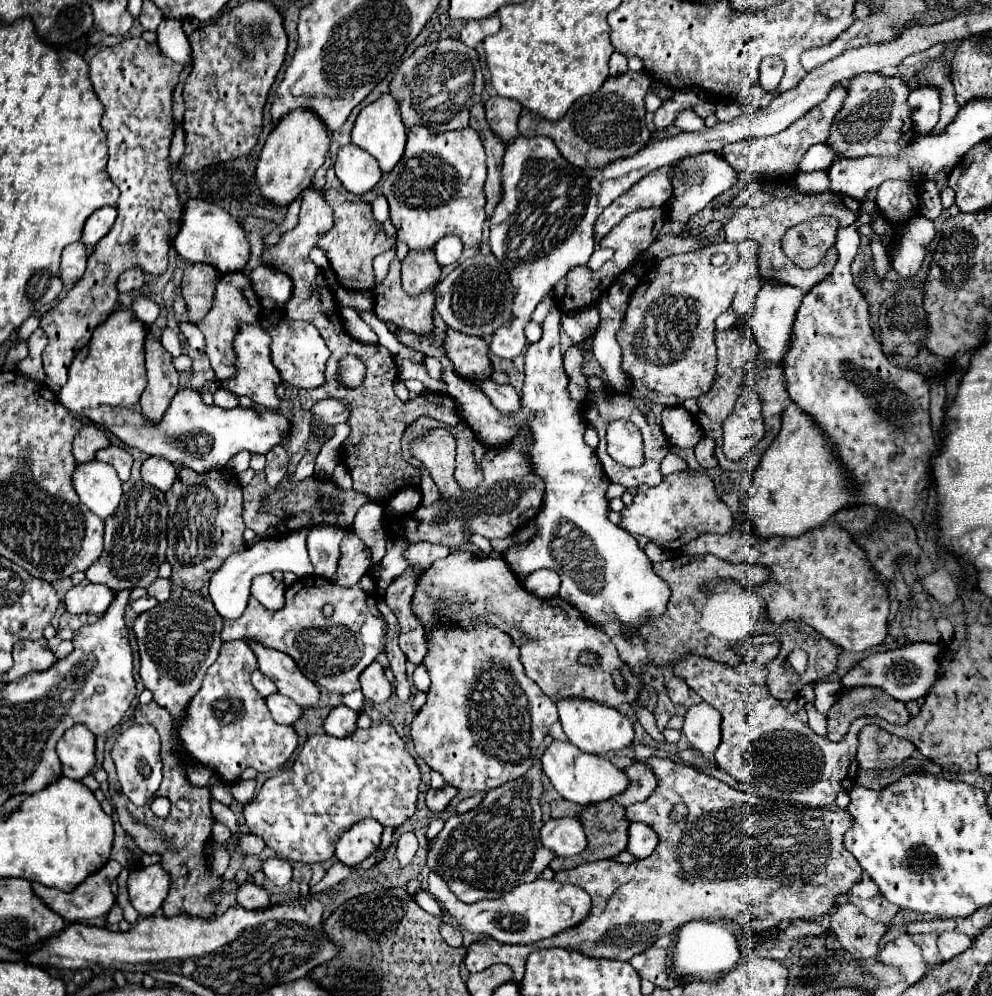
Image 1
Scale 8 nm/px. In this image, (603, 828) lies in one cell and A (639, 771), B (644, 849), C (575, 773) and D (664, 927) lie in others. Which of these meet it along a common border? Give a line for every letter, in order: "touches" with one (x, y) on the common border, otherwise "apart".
A: touches (618, 803)
B: touches (627, 836)
C: touches (598, 802)
D: touches (625, 817)

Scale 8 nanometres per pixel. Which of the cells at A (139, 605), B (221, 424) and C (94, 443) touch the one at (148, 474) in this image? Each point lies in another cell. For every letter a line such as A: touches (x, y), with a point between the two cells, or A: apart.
A: apart
B: touches (166, 459)
C: apart

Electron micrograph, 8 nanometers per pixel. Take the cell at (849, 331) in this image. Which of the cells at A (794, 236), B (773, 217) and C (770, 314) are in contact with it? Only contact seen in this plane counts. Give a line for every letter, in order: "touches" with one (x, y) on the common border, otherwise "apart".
A: touches (835, 236)
B: touches (830, 272)
C: touches (792, 328)

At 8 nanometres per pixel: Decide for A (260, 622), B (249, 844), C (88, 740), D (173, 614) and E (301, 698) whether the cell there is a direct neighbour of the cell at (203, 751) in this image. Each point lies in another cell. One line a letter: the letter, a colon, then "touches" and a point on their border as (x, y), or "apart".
A: touches (234, 640)
B: apart
C: apart
D: touches (200, 684)
E: touches (253, 652)

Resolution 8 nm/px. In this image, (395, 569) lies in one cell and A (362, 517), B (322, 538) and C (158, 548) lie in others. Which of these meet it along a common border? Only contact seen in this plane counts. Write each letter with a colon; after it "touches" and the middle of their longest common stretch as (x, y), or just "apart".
A: touches (385, 551)
B: apart
C: apart

